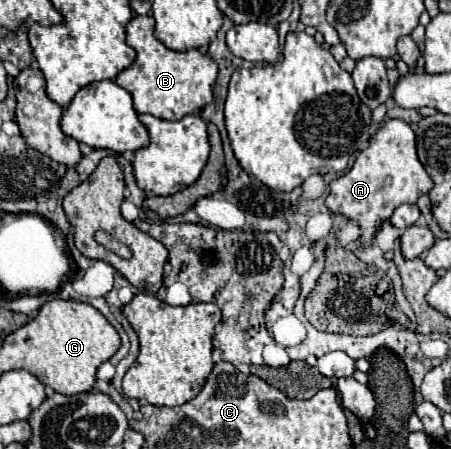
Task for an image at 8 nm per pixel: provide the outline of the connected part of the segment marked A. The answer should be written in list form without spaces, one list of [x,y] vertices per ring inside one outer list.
[[[390,119],[372,135],[368,149],[364,149],[352,169],[330,183],[330,195],[326,205],[352,221],[360,223],[360,243],[368,245],[374,237],[374,227],[390,219],[396,207],[402,203],[416,203],[420,195],[428,193],[432,187],[430,177],[426,175],[422,163],[416,155],[416,135],[410,125],[402,119]]]

